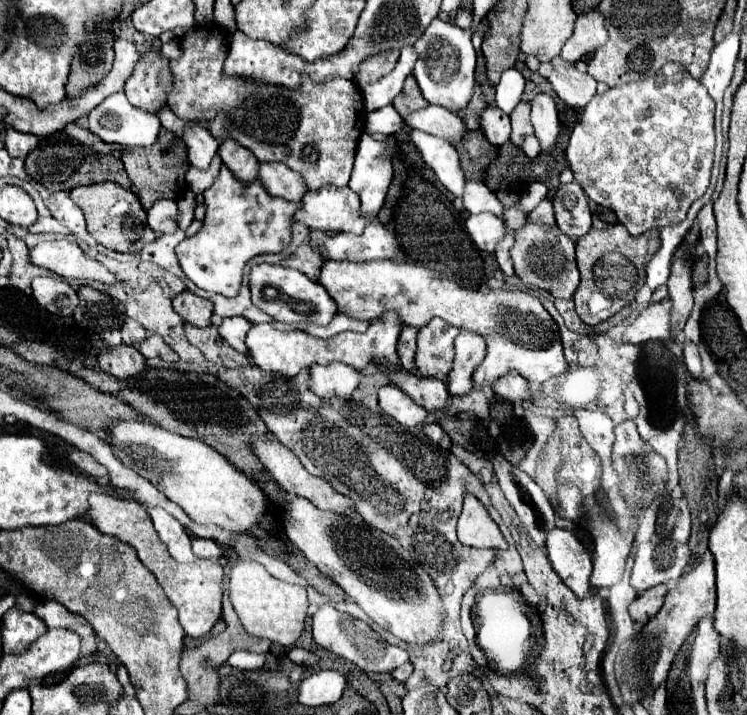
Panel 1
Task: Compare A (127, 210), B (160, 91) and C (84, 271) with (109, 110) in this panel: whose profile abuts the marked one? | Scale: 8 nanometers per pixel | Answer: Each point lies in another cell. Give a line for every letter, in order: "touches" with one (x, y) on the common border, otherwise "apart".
A: apart
B: touches (137, 106)
C: apart

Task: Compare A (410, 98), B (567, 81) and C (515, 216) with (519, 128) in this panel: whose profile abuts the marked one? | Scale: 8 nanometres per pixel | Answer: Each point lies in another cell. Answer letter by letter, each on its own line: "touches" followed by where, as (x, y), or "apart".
A: apart
B: apart
C: apart

